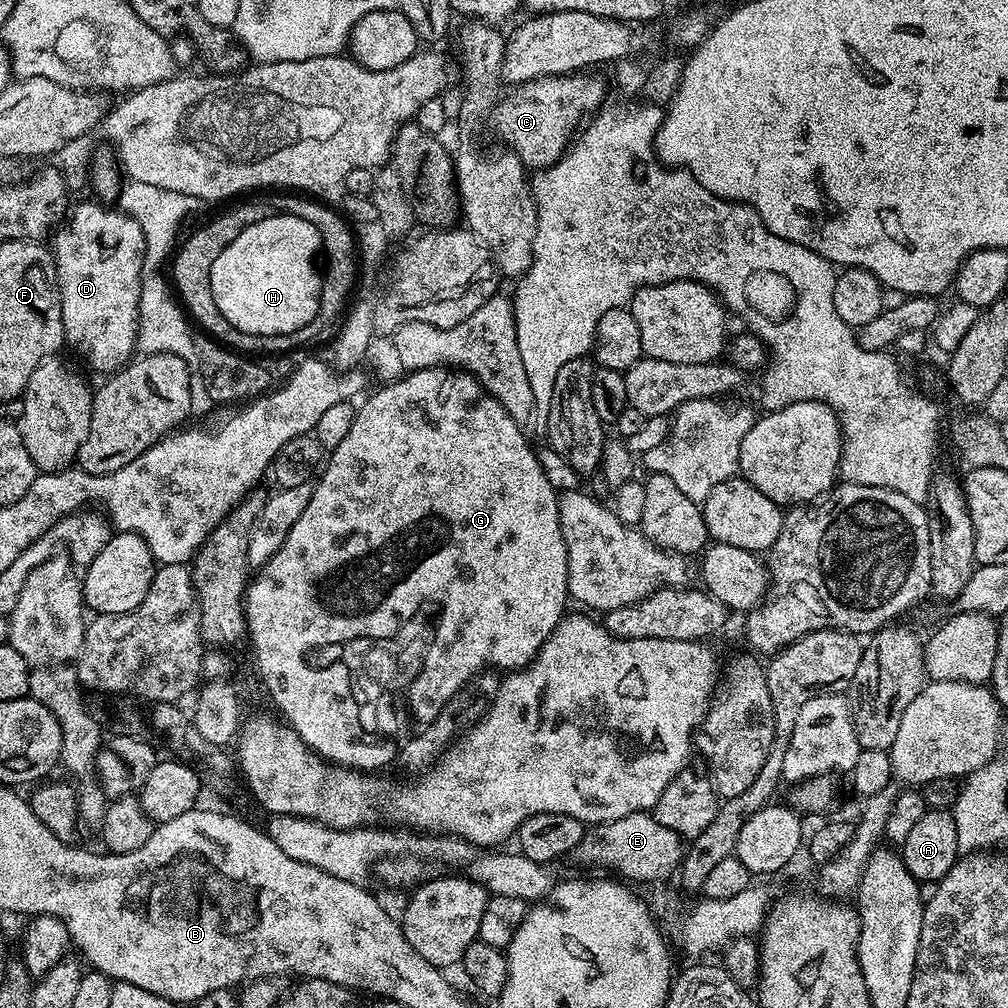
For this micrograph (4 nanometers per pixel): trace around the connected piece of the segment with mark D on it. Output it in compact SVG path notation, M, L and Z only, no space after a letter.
M100 202L80 204L67 213L66 219L55 229L56 241L50 251L56 261L56 285L60 291L62 326L67 347L73 348L96 372L111 374L120 371L133 359L136 331L140 321L140 275L144 257L142 226L122 211Z

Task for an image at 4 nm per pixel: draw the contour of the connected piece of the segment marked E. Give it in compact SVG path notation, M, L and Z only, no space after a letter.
M635 812L587 829L570 856L578 864L610 866L619 877L631 883L658 882L677 871L683 848L683 839L676 831L662 826L651 813Z

